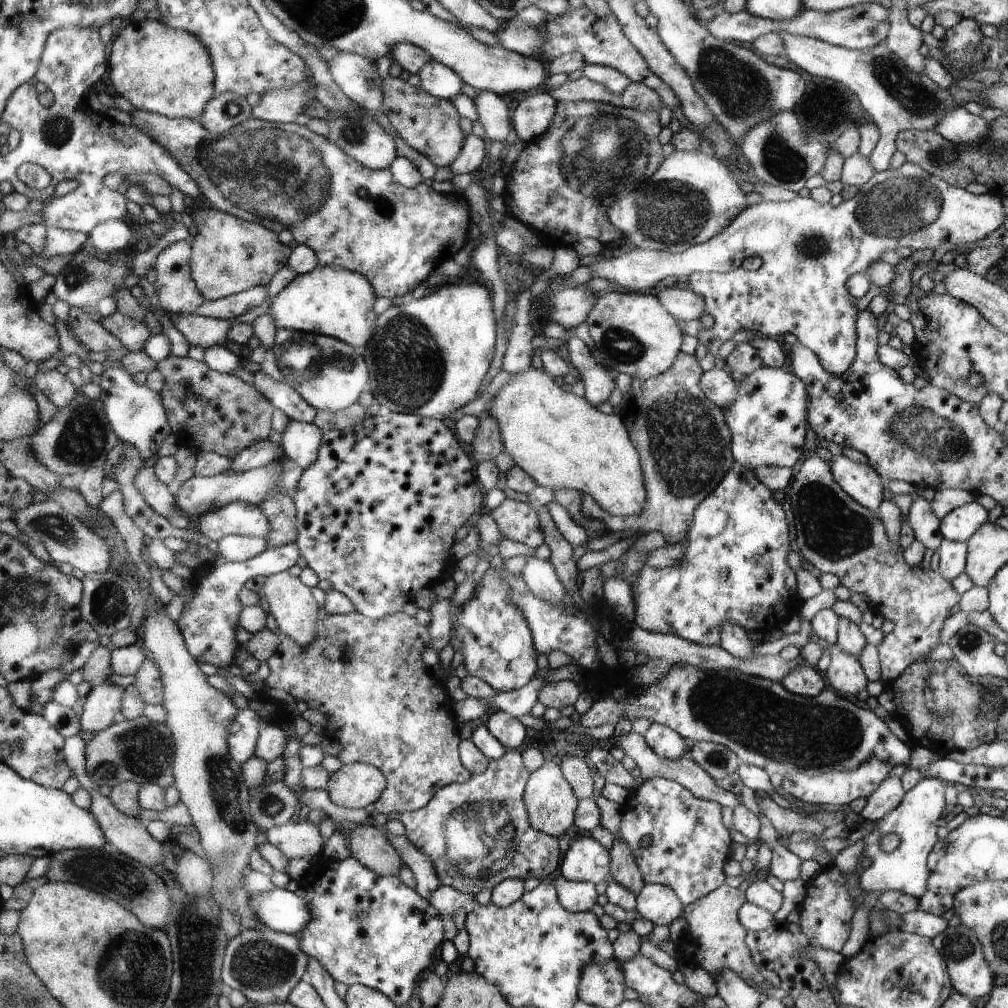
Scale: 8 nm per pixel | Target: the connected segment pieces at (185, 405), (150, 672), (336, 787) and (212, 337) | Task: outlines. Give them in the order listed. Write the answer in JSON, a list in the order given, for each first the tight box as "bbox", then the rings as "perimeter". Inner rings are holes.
[{"bbox":[156,354,274,459],"perimeter":[[[169,354],[166,358],[157,362],[156,366],[156,369],[158,369],[164,377],[165,382],[164,388],[160,392],[161,403],[163,409],[167,412],[167,417],[169,418],[171,433],[177,437],[180,446],[191,447],[196,452],[212,451],[216,452],[216,454],[227,456],[228,458],[233,459],[241,450],[244,450],[245,448],[248,448],[249,446],[252,446],[253,444],[256,444],[258,442],[261,442],[261,440],[266,439],[268,434],[270,434],[272,412],[274,410],[273,406],[260,392],[256,390],[256,388],[254,388],[254,386],[242,381],[240,377],[212,370],[204,361],[195,361],[188,356],[177,357]]]},{"bbox":[134,656,164,705],"perimeter":[[[146,656],[142,666],[135,674],[134,686],[138,689],[146,705],[162,705],[164,698],[164,683],[159,666]]]},{"bbox":[325,763,386,809],"perimeter":[[[354,763],[330,773],[325,789],[334,804],[347,809],[364,809],[378,800],[386,785],[385,774],[378,767]]]},{"bbox":[171,314,232,348],"perimeter":[[[195,314],[180,315],[171,321],[186,337],[190,346],[202,348],[226,344],[227,334],[232,326],[230,320],[218,320]]]}]

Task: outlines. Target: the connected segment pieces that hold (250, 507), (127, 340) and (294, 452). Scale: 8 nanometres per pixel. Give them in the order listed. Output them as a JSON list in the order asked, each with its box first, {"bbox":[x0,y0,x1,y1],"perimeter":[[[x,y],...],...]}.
[{"bbox":[197,501,272,543],"perimeter":[[[232,501],[216,507],[198,519],[197,530],[214,543],[228,535],[268,538],[272,532],[268,516],[260,512],[260,505]]]},{"bbox":[100,311,151,351],"perimeter":[[[118,311],[102,317],[100,322],[120,339],[128,351],[144,351],[144,342],[151,336],[150,329],[140,319],[130,318]]]},{"bbox":[281,421,322,470],"perimeter":[[[290,421],[281,433],[281,445],[286,457],[294,460],[302,470],[316,462],[322,432],[313,422]]]}]

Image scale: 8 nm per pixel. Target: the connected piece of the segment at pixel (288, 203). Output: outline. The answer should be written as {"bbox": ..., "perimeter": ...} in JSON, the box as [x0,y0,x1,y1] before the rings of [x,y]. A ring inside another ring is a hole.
{"bbox":[128,107,470,299],"perimeter":[[[136,107],[128,114],[131,118],[131,124],[134,124],[135,127],[138,126],[142,132],[146,132],[158,144],[166,148],[175,159],[178,159],[180,166],[198,182],[198,186],[201,189],[202,204],[206,204],[225,213],[234,214],[239,219],[259,222],[262,226],[275,233],[280,232],[280,230],[289,230],[292,233],[293,240],[298,245],[309,246],[317,253],[320,264],[365,275],[365,278],[373,283],[374,290],[377,291],[379,297],[392,299],[396,298],[396,296],[408,294],[408,292],[412,293],[421,282],[428,279],[428,274],[434,268],[440,266],[444,260],[450,260],[462,248],[462,244],[466,242],[466,234],[468,234],[468,226],[470,226],[470,210],[468,210],[468,202],[464,200],[464,196],[456,196],[456,192],[454,192],[446,194],[442,198],[442,193],[436,194],[430,188],[430,185],[426,188],[426,182],[422,182],[411,189],[403,187],[394,180],[390,169],[370,169],[369,167],[362,166],[355,158],[347,155],[337,143],[333,143],[322,135],[317,135],[313,131],[310,131],[308,127],[297,125],[296,123],[267,123],[266,121],[261,121],[250,116],[243,123],[236,125],[227,133],[214,134],[206,126],[202,125],[201,122],[194,119],[182,117],[168,118],[167,116]]]}

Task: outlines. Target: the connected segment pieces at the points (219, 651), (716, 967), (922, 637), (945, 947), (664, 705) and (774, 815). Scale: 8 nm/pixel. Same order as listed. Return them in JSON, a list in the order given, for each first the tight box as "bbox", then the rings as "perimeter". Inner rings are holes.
[{"bbox":[177,542,300,669],"perimeter":[[[291,542],[276,548],[268,548],[248,560],[226,561],[211,566],[209,563],[197,569],[201,573],[193,583],[193,587],[198,594],[187,600],[185,604],[188,608],[182,611],[177,624],[180,626],[186,646],[201,665],[213,664],[218,669],[236,665],[237,650],[240,646],[234,635],[234,628],[240,626],[241,610],[244,609],[240,602],[240,592],[244,589],[245,582],[250,578],[267,577],[287,571],[297,564],[300,555],[298,545]]]},{"bbox":[676,885,775,992],"perimeter":[[[720,885],[700,900],[685,905],[683,916],[688,922],[688,934],[684,931],[676,943],[679,952],[676,958],[679,962],[704,968],[714,978],[714,981],[715,974],[721,973],[721,970],[736,971],[750,986],[754,986],[758,992],[760,989],[764,992],[775,987],[768,983],[758,970],[749,945],[745,941],[748,931],[740,922],[738,912],[746,901],[745,891],[741,891],[739,887]]]},{"bbox":[787,454,961,682],"perimeter":[[[817,454],[802,462],[798,474],[794,474],[789,484],[787,504],[794,515],[795,546],[802,560],[816,566],[820,572],[832,573],[839,578],[839,584],[846,586],[852,593],[868,597],[870,608],[882,618],[894,622],[894,629],[886,634],[877,646],[879,652],[881,679],[884,682],[893,681],[901,676],[913,662],[924,654],[932,652],[941,642],[941,630],[946,618],[952,613],[954,605],[958,604],[961,594],[954,590],[951,581],[946,580],[938,571],[924,568],[920,565],[910,566],[903,557],[903,548],[894,544],[885,531],[885,526],[877,515],[858,504],[848,496],[834,480],[830,465],[824,462]],[[894,552],[896,562],[892,566],[884,563],[884,554]]]},{"bbox":[931,925,995,1001],"perimeter":[[[964,925],[948,927],[944,932],[937,934],[931,942],[945,957],[950,982],[955,991],[974,1001],[992,990],[995,976],[984,956],[978,937],[971,928]]]},{"bbox":[580,665,910,777],"perimeter":[[[676,665],[672,667],[672,670],[656,684],[648,687],[646,694],[644,696],[632,696],[632,698],[624,698],[620,702],[616,702],[614,698],[606,698],[606,700],[598,700],[592,704],[590,712],[581,711],[580,722],[587,727],[602,726],[602,724],[612,723],[616,725],[620,718],[633,718],[645,716],[649,719],[651,723],[660,723],[661,725],[666,725],[672,730],[675,730],[680,736],[683,736],[685,739],[690,738],[693,741],[712,741],[721,745],[724,745],[726,748],[729,748],[736,756],[739,758],[740,762],[754,765],[755,767],[764,769],[769,775],[780,774],[780,776],[787,777],[796,773],[808,774],[810,777],[817,777],[818,775],[823,775],[826,773],[832,773],[833,771],[845,771],[858,768],[860,765],[865,764],[866,761],[869,761],[872,757],[878,757],[882,760],[891,760],[895,765],[904,764],[905,766],[910,766],[907,763],[910,760],[910,750],[908,746],[904,744],[904,741],[900,742],[890,730],[888,726],[880,720],[880,717],[876,716],[874,712],[870,709],[860,708],[856,706],[854,702],[846,700],[846,697],[840,698],[838,692],[835,690],[830,690],[830,688],[822,689],[820,694],[817,694],[813,697],[803,697],[800,695],[795,695],[791,691],[787,691],[785,687],[782,686],[780,681],[772,682],[768,679],[761,679],[758,677],[748,676],[747,674],[735,671],[722,669],[718,671],[703,671],[699,668],[693,667],[692,665]]]},{"bbox":[755,794,825,836],"perimeter":[[[755,794],[755,800],[764,816],[771,820],[780,836],[785,832],[808,832],[808,834],[822,834],[825,828],[822,824],[802,816],[790,809],[789,806],[774,797],[762,797]]]}]

